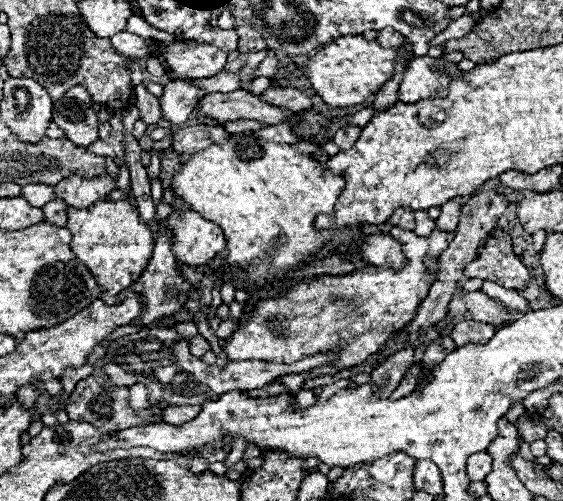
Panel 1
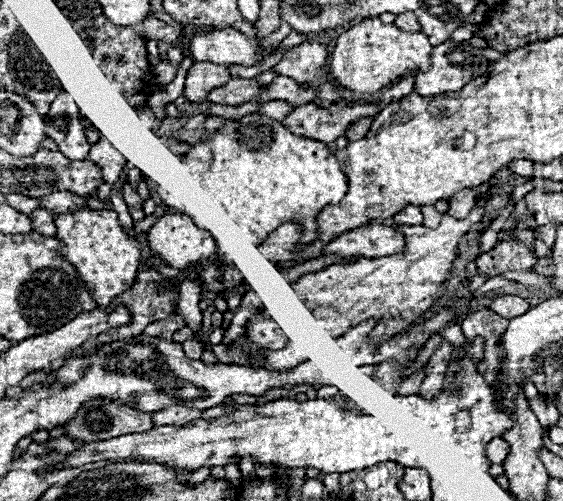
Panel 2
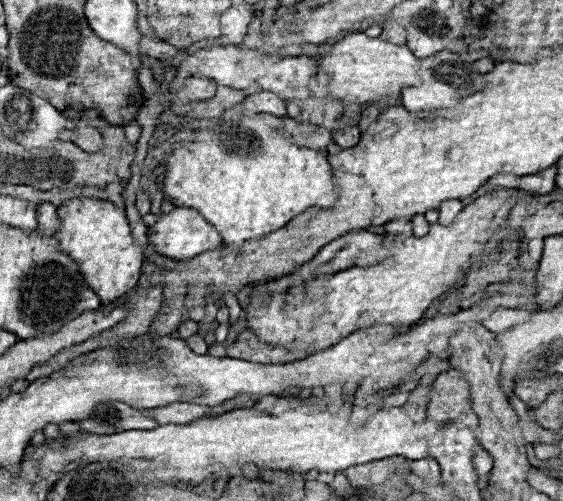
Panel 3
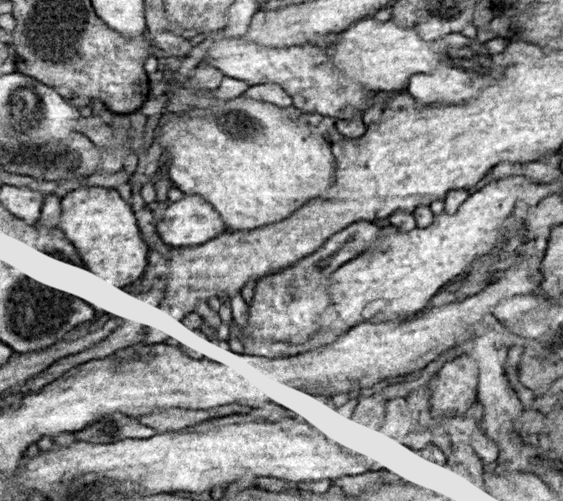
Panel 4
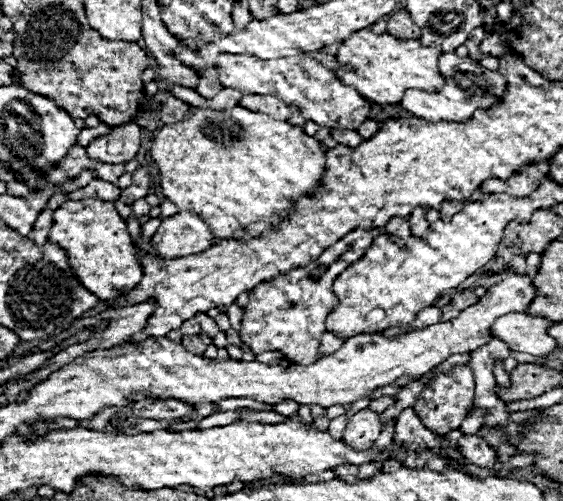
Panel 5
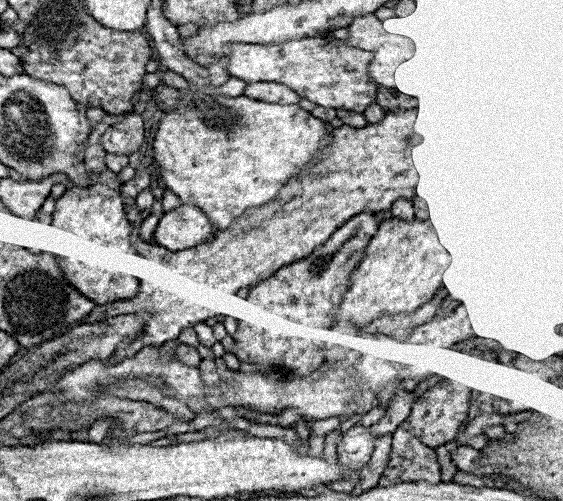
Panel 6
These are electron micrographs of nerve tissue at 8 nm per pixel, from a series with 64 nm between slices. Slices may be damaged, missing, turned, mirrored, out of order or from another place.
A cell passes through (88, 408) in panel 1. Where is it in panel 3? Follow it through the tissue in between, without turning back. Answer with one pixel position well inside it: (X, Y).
(113, 416)

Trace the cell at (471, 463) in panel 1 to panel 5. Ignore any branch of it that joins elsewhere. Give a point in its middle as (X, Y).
(476, 449)

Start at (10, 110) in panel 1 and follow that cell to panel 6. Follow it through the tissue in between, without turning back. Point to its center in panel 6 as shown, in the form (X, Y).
(32, 125)

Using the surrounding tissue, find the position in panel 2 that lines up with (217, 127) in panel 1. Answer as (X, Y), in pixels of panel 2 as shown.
(230, 115)

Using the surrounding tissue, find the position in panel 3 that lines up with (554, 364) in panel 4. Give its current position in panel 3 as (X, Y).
(548, 376)

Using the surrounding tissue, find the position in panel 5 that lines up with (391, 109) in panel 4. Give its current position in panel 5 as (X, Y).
(385, 121)

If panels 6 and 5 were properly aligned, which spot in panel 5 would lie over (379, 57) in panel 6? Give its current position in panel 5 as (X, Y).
(375, 71)

